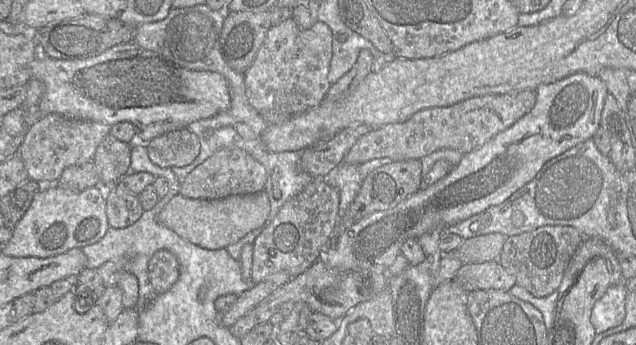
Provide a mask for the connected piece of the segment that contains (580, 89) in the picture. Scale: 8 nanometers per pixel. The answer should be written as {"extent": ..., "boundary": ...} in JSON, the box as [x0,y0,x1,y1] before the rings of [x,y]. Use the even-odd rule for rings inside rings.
{"extent":[319,72,608,272],"boundary":[[[576,72],[554,83],[541,84],[535,91],[536,102],[530,112],[480,148],[464,154],[460,163],[453,167],[443,179],[428,188],[419,189],[394,208],[374,212],[361,219],[341,234],[331,247],[327,242],[323,249],[323,255],[319,259],[339,271],[387,272],[387,268],[401,253],[401,246],[406,240],[418,239],[434,228],[456,224],[491,206],[501,204],[533,180],[547,161],[573,146],[593,138],[600,126],[605,95],[608,93],[607,87],[600,77]]]}

